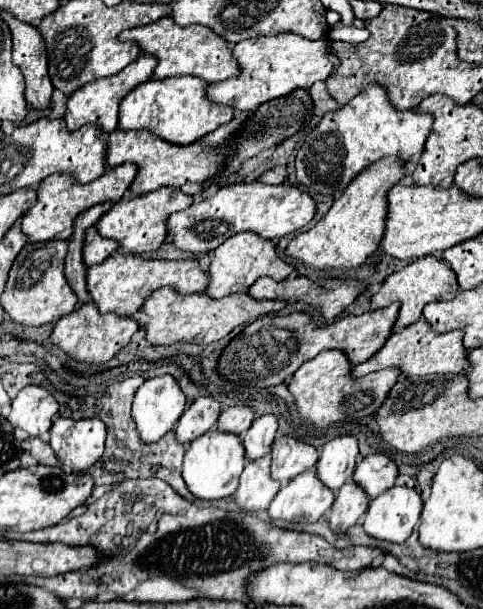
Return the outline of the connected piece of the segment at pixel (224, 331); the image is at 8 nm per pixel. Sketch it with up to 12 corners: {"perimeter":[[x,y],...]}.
{"perimeter":[[171,287],[145,299],[151,345],[209,345],[285,301],[211,299]]}

